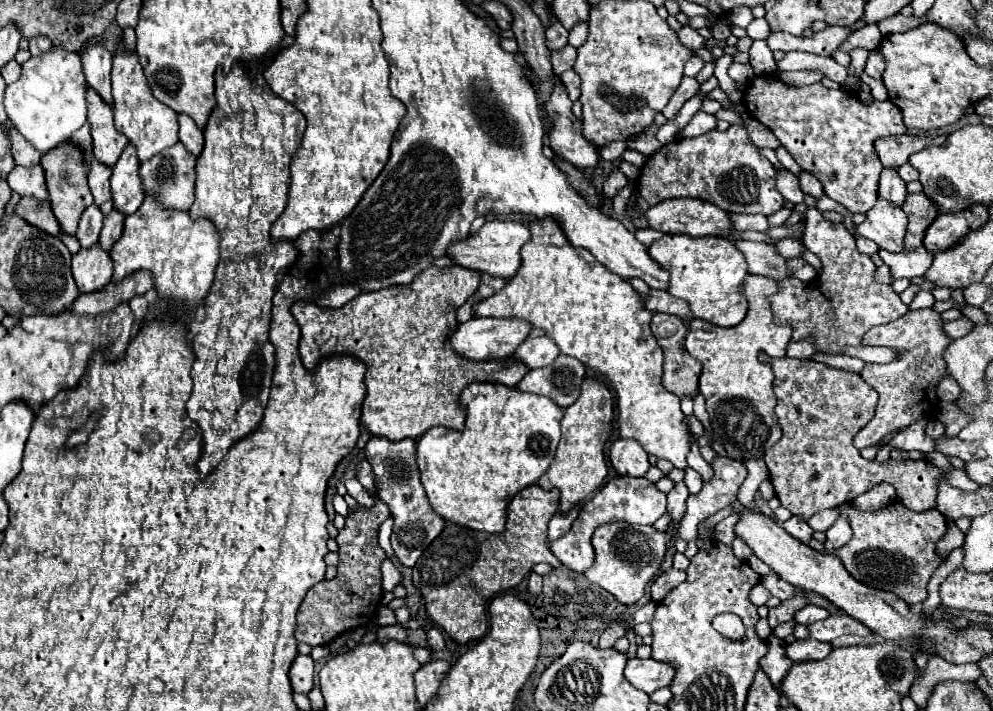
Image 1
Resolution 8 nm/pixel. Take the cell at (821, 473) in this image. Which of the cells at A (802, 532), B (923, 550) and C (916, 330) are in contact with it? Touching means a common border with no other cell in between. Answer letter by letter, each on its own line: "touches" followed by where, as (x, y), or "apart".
A: touches (800, 516)
B: touches (913, 509)
C: touches (875, 409)

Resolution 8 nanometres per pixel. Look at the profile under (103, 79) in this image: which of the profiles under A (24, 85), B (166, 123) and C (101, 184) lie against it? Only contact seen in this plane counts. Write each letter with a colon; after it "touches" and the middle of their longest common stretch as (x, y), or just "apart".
A: touches (83, 69)
B: touches (111, 79)
C: apart

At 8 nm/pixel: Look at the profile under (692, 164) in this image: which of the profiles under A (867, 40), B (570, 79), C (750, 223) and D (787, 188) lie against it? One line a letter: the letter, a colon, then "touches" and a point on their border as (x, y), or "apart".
A: apart
B: apart
C: touches (749, 213)
D: touches (776, 187)

